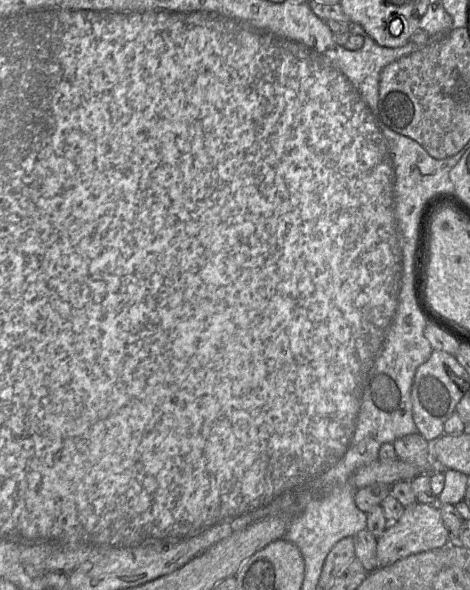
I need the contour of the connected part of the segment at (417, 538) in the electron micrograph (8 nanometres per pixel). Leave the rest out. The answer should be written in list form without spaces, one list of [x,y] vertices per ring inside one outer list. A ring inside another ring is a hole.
[[[416,502],[405,507],[401,518],[389,524],[384,533],[377,538],[378,568],[387,567],[395,562],[420,552],[442,549],[451,544],[451,534],[445,527],[437,505]]]

